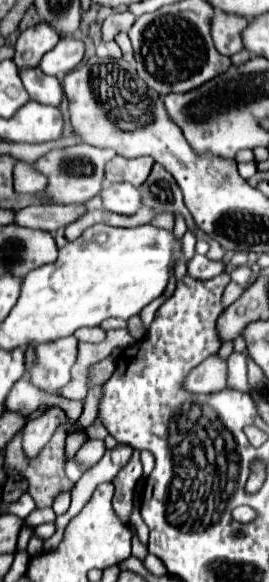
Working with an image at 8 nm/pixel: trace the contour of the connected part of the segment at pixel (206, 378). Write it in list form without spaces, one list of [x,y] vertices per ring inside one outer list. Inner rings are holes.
[[[219,354],[209,356],[191,370],[185,380],[185,388],[195,394],[209,394],[227,388],[227,360],[223,360]]]

